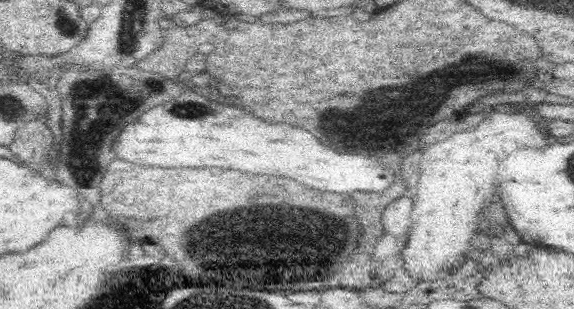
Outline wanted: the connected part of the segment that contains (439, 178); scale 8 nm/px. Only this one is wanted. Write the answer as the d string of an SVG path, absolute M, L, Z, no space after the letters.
M533 104L516 108L497 105L492 109L486 109L483 115L485 118L481 120L481 124L467 128L464 132L457 132L433 144L427 152L423 152L419 184L417 184L417 200L411 212L413 226L409 232L409 242L402 252L404 265L412 278L437 281L437 278L443 276L437 272L458 266L461 256L465 256L465 252L471 248L469 246L471 242L465 240L472 240L471 236L475 234L477 212L483 200L491 198L491 194L497 191L495 180L500 163L517 148L543 147L550 141L549 134L545 131L546 123L537 115Z

